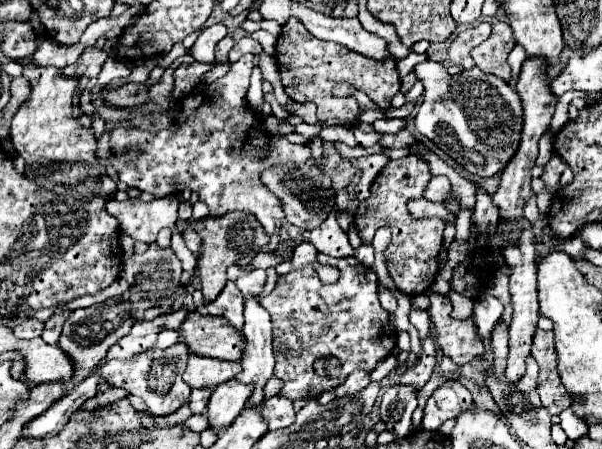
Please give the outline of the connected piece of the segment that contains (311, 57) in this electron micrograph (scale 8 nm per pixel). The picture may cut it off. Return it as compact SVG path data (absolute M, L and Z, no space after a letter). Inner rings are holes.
M294 17L286 21L286 25L282 25L282 33L276 43L276 63L282 77L282 85L290 99L296 103L316 103L318 119L328 125L352 125L362 111L354 97L334 97L330 93L332 85L338 81L352 83L358 91L364 91L382 109L390 107L392 97L400 91L400 75L392 57L386 57L384 61L374 61L370 57L346 49L344 45L320 41L312 37L312 33Z

